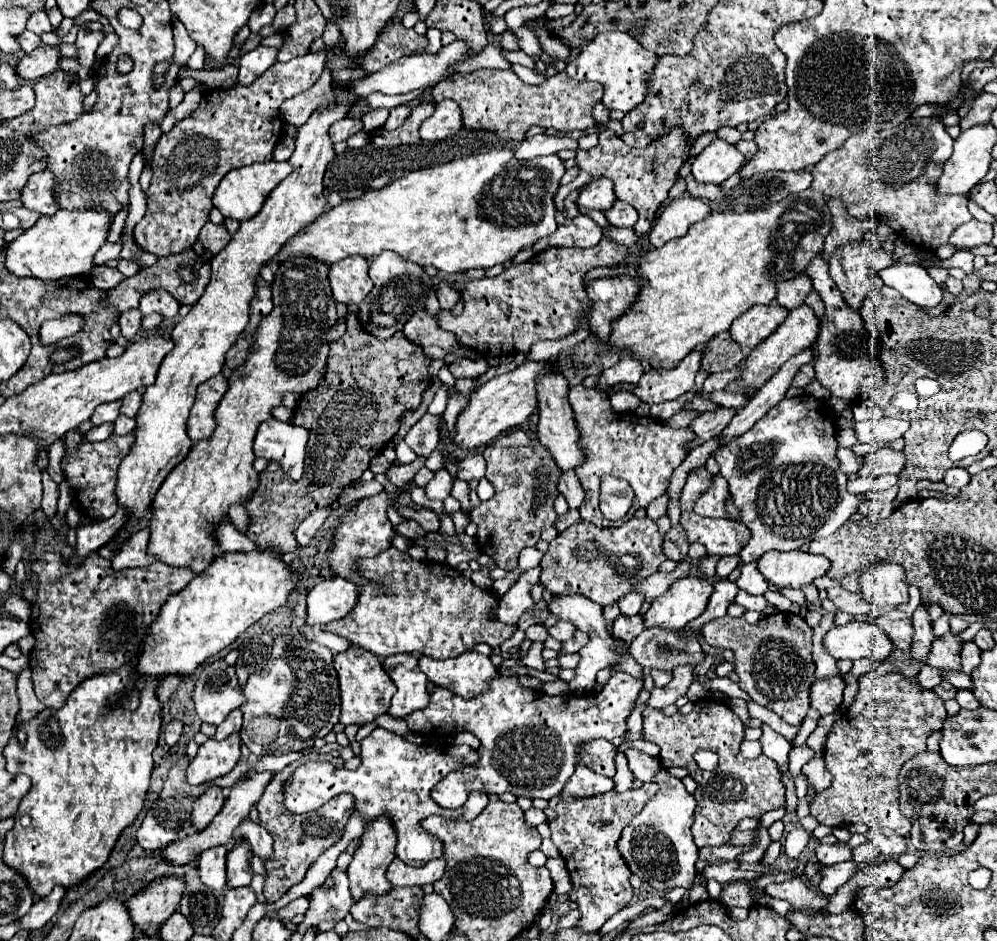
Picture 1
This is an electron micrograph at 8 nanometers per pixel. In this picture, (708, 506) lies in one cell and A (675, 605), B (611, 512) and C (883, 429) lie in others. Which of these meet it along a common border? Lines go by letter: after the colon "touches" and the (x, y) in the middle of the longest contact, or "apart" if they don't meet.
A: apart
B: apart
C: apart

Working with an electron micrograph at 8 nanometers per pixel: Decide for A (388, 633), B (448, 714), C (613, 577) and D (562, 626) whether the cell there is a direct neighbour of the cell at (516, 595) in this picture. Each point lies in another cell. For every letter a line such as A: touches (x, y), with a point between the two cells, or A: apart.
A: touches (505, 623)
B: apart
C: touches (540, 573)
D: apart

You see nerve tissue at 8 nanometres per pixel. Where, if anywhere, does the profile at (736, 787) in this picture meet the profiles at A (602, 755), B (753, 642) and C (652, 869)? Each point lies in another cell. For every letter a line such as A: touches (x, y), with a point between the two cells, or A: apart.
A: apart
B: apart
C: touches (692, 822)

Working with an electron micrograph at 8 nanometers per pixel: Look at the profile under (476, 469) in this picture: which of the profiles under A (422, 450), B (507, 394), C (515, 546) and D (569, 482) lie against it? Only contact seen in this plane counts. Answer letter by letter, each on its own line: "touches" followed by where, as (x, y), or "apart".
A: apart
B: touches (472, 451)
C: touches (485, 462)
D: apart

